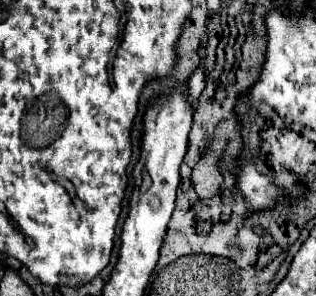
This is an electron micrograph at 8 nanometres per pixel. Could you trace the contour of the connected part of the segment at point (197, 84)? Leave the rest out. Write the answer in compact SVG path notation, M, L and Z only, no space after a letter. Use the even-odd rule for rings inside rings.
M198 68L194 72L194 76L190 78L190 98L192 98L192 106L194 108L196 108L196 102L198 102L198 96L200 96L202 88L204 88L204 70Z

